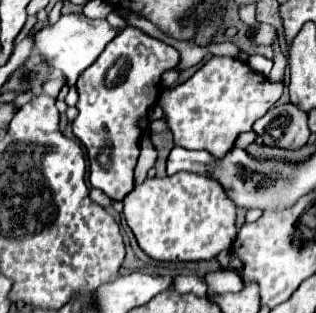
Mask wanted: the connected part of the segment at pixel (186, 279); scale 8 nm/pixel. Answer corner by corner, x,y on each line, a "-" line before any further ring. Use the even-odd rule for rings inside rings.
177,275
171,281
171,287
169,289
177,291
177,293
195,293
199,297
207,295
207,285
197,275

